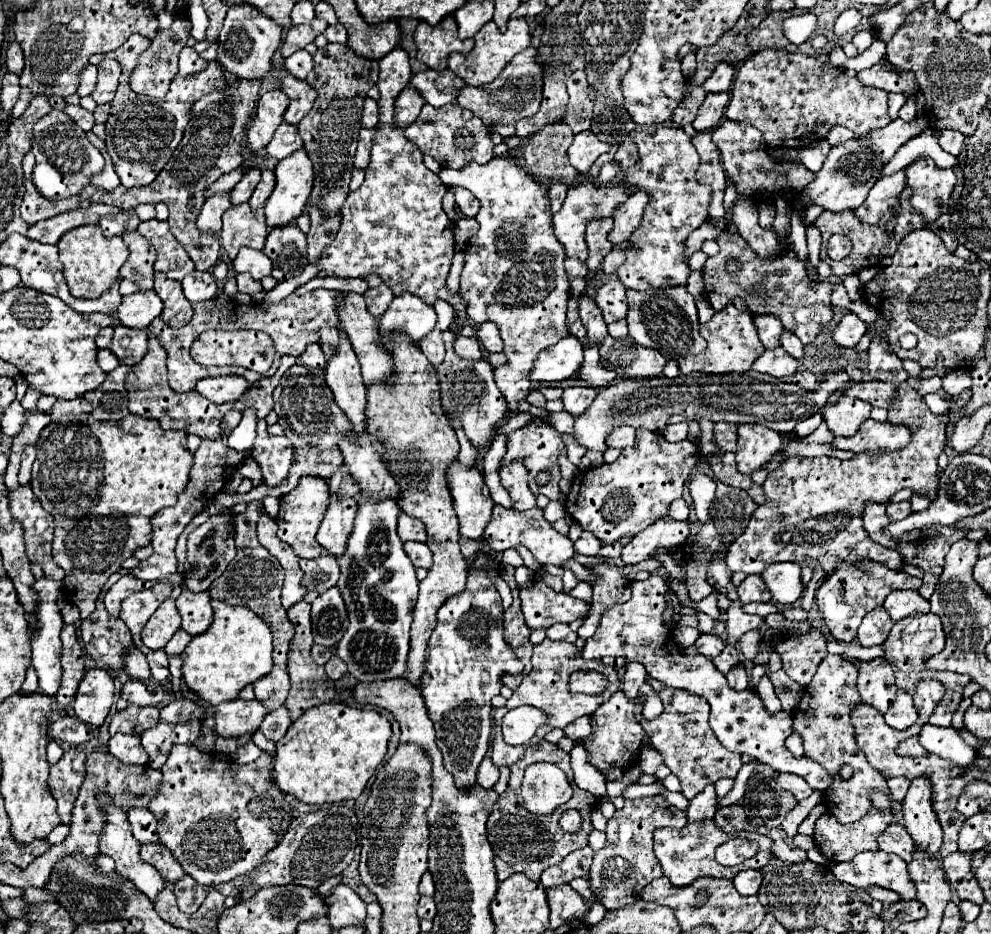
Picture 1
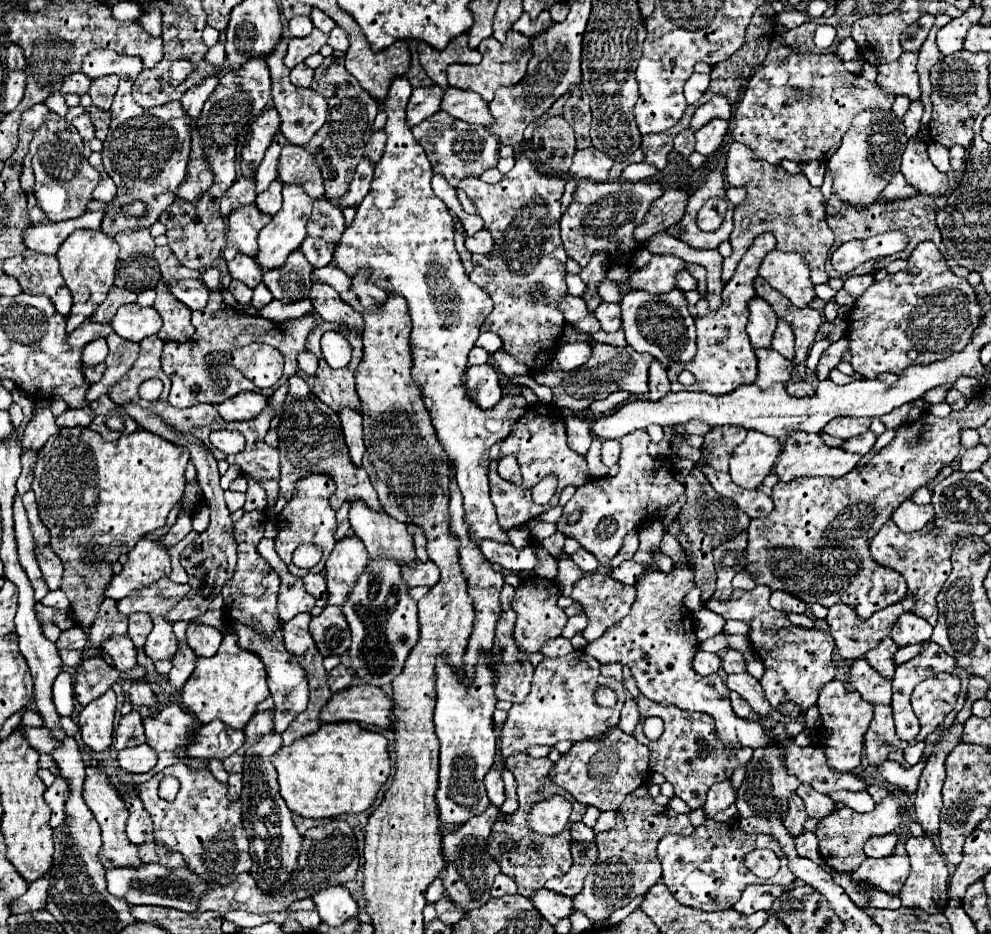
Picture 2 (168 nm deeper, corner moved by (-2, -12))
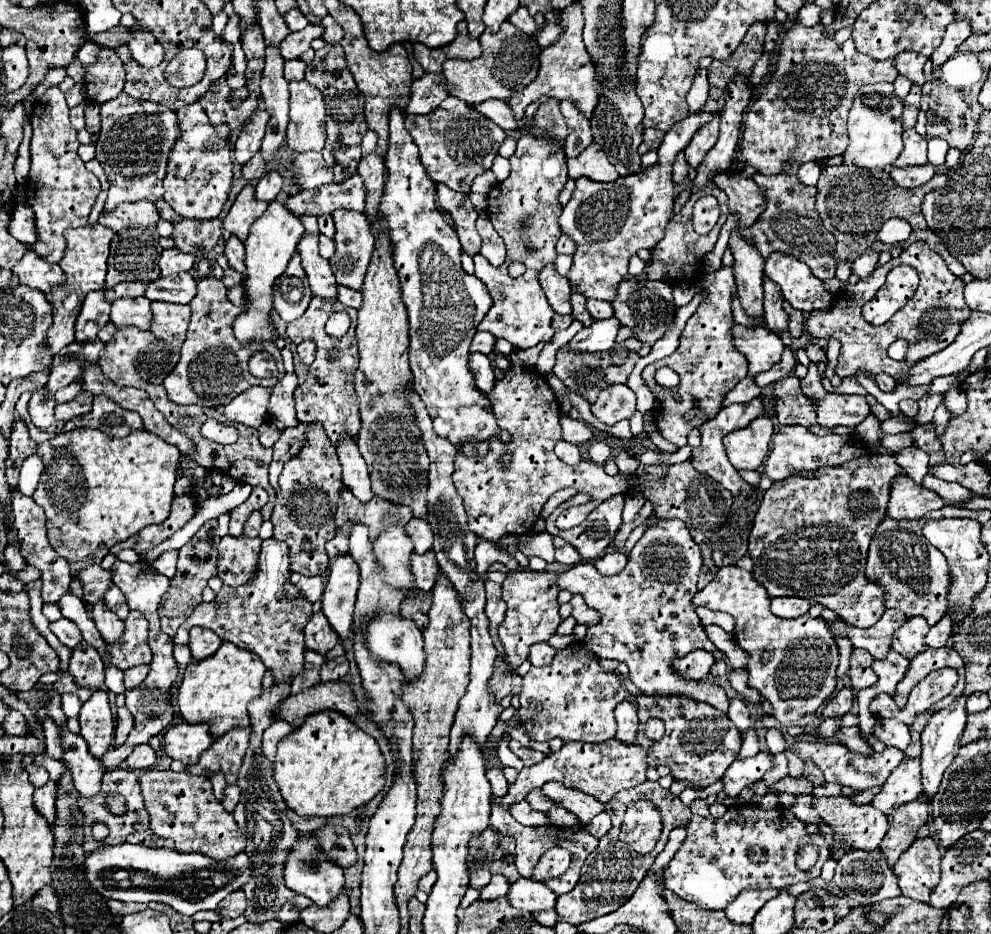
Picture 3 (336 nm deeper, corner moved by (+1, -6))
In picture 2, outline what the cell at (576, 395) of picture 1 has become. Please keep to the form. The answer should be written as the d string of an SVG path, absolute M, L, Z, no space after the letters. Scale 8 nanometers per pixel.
M571 415L565 417L565 427L567 427L567 443L573 451L585 455L589 445L591 445L591 425L585 415Z

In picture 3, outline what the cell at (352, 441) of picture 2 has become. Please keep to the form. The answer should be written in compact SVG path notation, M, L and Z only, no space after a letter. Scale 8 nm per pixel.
M344 435L344 439L338 443L338 457L344 469L344 485L356 495L360 503L368 503L374 497L370 489L368 465L348 435Z

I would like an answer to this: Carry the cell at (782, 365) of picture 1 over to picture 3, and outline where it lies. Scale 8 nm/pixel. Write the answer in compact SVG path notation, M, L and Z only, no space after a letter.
M732 325L732 345L748 359L748 375L756 377L780 361L784 343L764 327Z

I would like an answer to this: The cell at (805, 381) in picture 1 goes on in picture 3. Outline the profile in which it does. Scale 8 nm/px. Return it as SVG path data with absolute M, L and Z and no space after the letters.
M788 375L780 381L774 383L774 393L772 397L776 399L776 419L780 425L788 423L798 423L806 427L808 431L823 436L824 433L834 433L839 435L849 435L853 429L837 426L833 429L824 431L817 424L815 408L800 389L800 379L796 375Z

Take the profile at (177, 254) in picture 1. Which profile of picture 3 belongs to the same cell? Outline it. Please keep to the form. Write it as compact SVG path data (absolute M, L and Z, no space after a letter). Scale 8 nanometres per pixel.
M168 249L160 257L160 271L162 275L174 275L182 271L190 271L194 267L194 255L182 253L180 249Z

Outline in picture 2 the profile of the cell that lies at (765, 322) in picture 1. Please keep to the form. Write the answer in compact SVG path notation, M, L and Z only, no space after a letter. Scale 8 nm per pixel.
M753 297L749 303L749 323L747 333L755 349L771 347L771 335L775 333L777 315L761 297Z

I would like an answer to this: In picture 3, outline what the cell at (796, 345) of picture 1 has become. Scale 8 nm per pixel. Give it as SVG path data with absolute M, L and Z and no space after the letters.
M764 275L764 319L772 331L788 329L788 315L782 309L782 301L784 297L780 295L780 287Z

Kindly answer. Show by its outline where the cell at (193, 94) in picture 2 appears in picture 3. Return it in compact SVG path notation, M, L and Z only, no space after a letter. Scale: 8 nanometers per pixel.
M200 103L186 105L176 111L178 115L178 139L170 151L168 157L168 171L164 177L164 201L182 217L186 219L216 219L228 199L228 193L232 189L232 161L230 161L230 131L216 131L214 125L210 123L208 115L200 107Z

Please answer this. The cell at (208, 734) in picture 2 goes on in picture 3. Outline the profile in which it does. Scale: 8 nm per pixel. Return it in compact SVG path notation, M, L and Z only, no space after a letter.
M172 725L168 733L164 733L164 749L170 759L182 761L184 765L194 765L202 751L212 745L212 735L208 725Z

